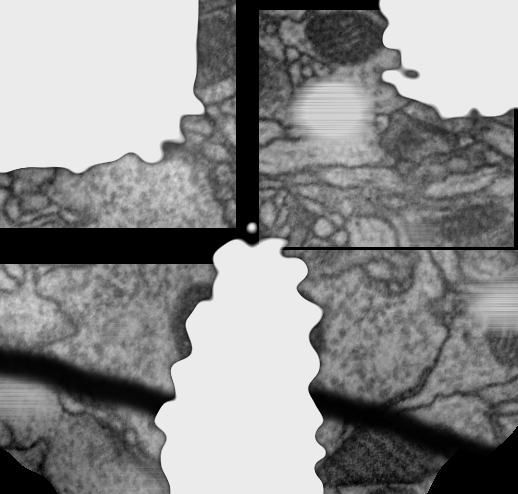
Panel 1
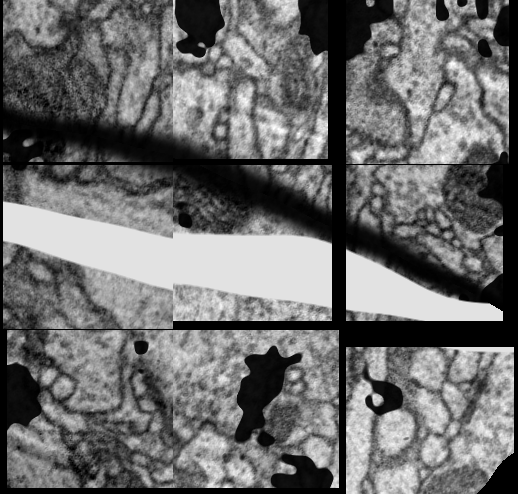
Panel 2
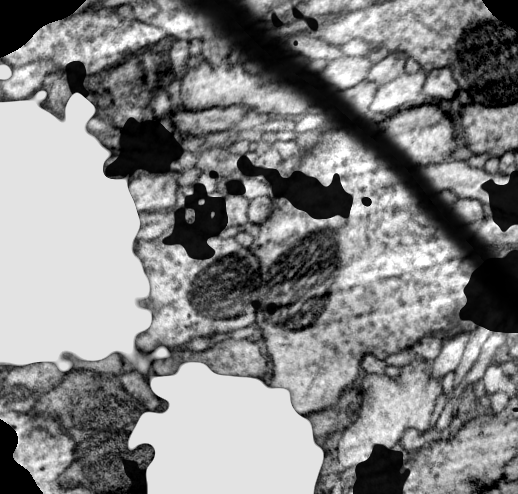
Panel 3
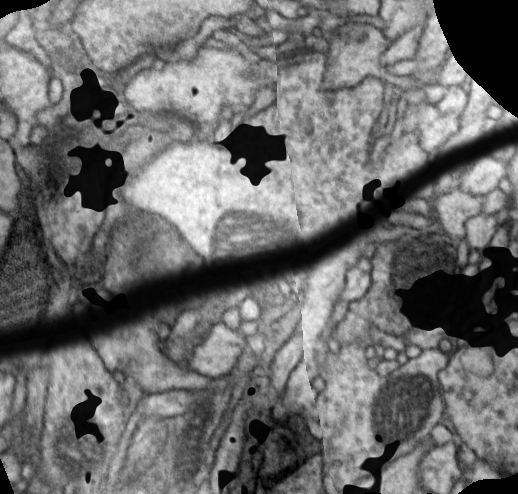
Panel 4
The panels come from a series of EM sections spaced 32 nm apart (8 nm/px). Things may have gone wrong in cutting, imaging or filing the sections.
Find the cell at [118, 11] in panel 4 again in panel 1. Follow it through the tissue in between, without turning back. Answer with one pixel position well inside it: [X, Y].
[101, 484]

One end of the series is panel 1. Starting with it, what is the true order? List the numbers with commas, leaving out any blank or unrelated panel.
1, 4, 3, 2

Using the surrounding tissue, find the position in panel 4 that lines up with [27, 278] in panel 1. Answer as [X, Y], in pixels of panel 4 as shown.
[387, 74]

